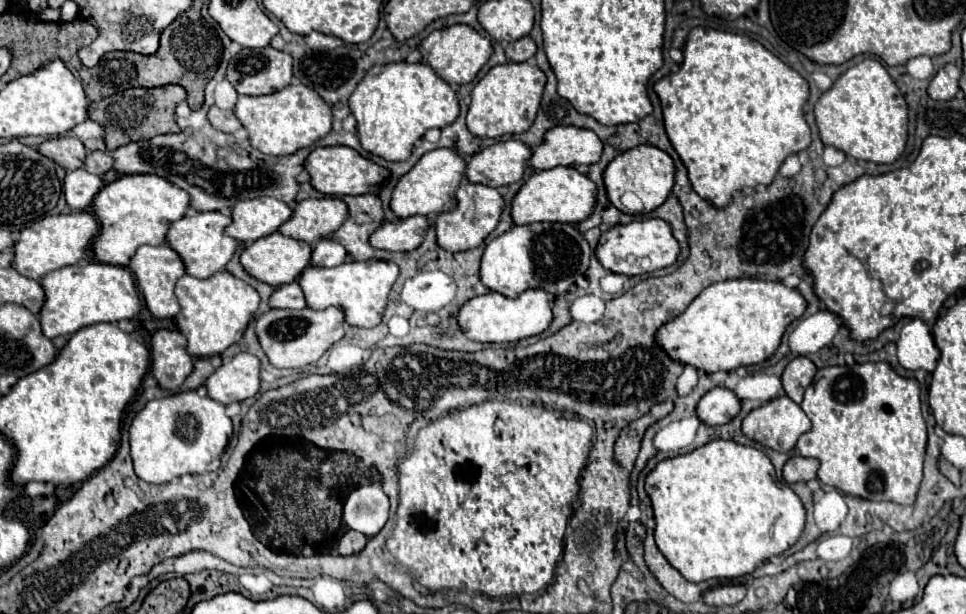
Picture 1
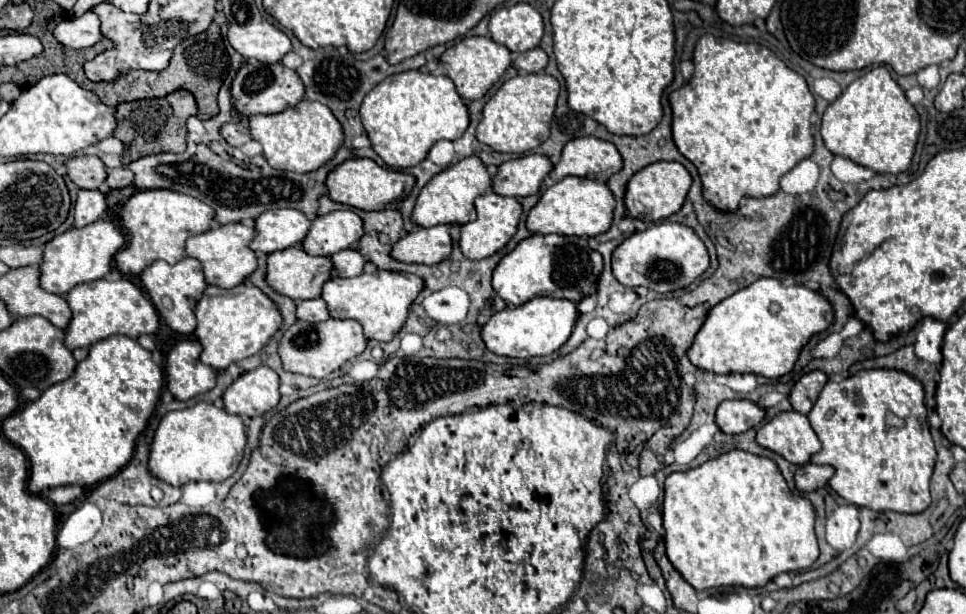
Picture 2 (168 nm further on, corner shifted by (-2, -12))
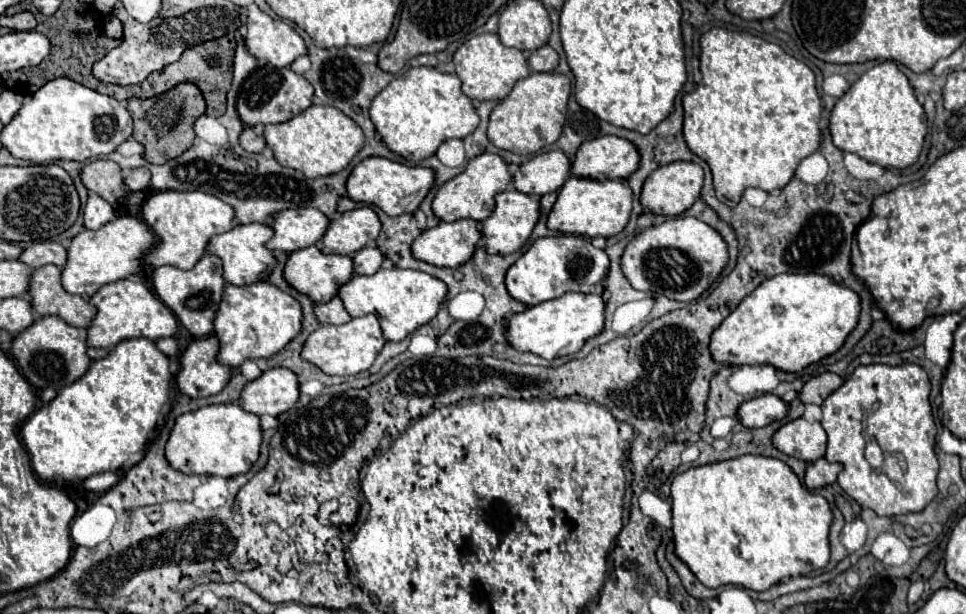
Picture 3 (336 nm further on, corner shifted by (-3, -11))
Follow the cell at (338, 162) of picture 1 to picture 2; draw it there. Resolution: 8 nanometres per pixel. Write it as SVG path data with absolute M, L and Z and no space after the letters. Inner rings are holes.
M351 158L337 166L329 176L327 176L327 190L329 198L359 210L383 210L385 204L393 200L403 200L411 194L411 188L415 186L415 176L405 174L401 170L391 170L383 168L377 162L369 158Z

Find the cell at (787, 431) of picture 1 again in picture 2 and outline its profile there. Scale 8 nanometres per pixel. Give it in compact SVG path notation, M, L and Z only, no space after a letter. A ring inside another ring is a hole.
M795 410L777 414L757 432L757 444L781 454L791 464L807 464L821 450L809 418Z

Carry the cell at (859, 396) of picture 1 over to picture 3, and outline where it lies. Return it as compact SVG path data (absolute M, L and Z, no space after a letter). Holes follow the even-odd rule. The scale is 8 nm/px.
M860 365L836 391L822 403L822 427L828 433L826 461L838 461L844 469L838 475L838 485L848 497L878 515L900 515L922 511L938 493L936 475L938 459L934 453L936 427L928 401L930 381L920 365Z

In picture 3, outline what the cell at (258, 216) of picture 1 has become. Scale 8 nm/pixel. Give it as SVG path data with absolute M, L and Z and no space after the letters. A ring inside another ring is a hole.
M286 209L274 215L274 235L266 243L266 249L298 251L316 245L328 227L328 217L318 209Z

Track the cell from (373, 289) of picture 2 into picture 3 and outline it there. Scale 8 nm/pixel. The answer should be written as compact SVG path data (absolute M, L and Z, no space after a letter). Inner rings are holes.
M378 269L374 275L354 275L350 281L342 283L338 287L338 297L344 303L344 309L350 313L350 317L360 317L360 315L376 315L380 319L382 335L386 341L402 341L406 335L416 331L420 325L428 323L436 313L446 297L448 289L446 285L422 271L414 269Z

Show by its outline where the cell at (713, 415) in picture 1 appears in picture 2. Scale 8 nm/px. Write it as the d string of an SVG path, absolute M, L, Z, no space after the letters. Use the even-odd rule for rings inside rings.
M725 400L717 408L717 424L725 434L741 434L757 426L767 410L751 400Z

